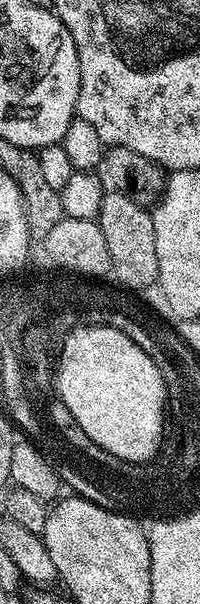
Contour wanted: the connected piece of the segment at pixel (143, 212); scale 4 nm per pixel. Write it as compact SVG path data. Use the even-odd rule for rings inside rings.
M109 190L99 206L96 222L103 230L107 254L111 254L112 279L125 290L154 287L159 274L159 254L155 254L155 222L152 211L127 194Z

